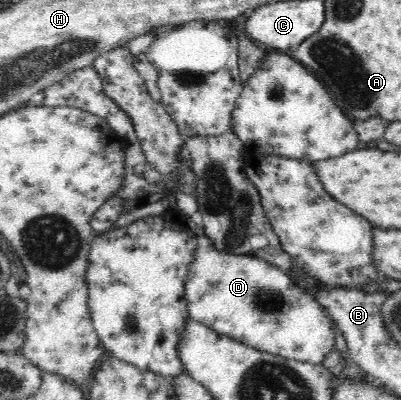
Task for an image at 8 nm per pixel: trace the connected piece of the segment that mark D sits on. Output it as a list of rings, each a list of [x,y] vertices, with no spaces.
[[[201,236],[185,279],[188,316],[219,334],[253,348],[287,359],[322,364],[327,354],[336,348],[333,323],[322,306],[285,271],[249,254],[231,254],[217,250],[207,236]]]

